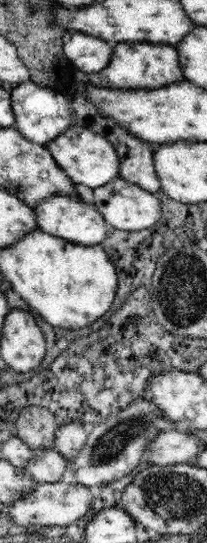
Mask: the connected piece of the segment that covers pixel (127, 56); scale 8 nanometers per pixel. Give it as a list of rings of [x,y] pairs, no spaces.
[[[118,43],[110,65],[96,73],[88,75],[98,87],[106,89],[160,89],[184,79],[178,53],[170,45],[150,45],[150,43]]]

